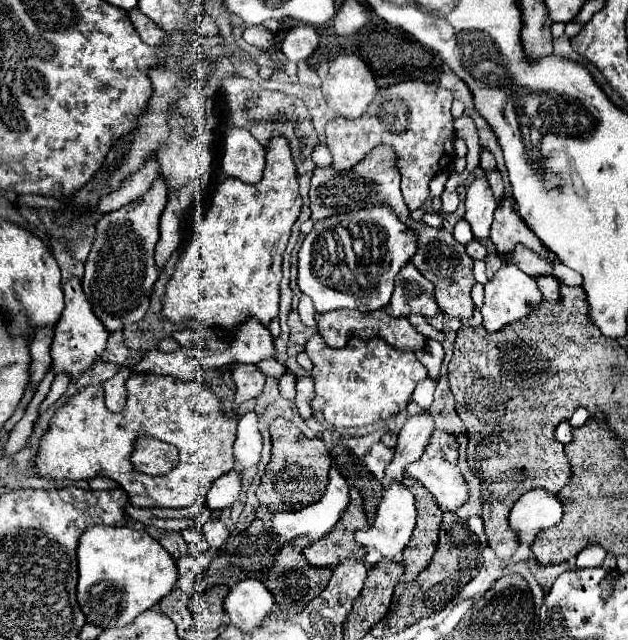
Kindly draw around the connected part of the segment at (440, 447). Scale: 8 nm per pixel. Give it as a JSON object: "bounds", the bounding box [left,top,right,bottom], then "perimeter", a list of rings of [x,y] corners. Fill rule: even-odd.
{"bounds":[408,429,470,511],"perimeter":[[[434,429],[422,457],[416,463],[408,465],[408,475],[418,479],[434,495],[434,499],[442,511],[460,509],[468,501],[468,495],[470,495],[468,483],[464,481],[462,469],[458,467],[458,447],[460,447],[460,443],[458,443],[456,435],[450,435],[442,429]]]}

